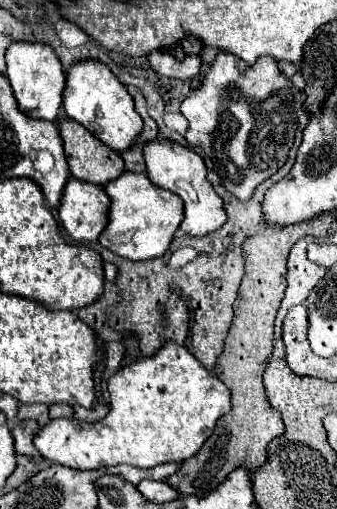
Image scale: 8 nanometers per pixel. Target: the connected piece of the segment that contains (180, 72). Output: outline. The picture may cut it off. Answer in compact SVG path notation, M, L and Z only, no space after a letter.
M154 51L154 53L150 53L148 59L150 59L150 67L158 75L164 75L164 77L172 77L172 79L192 79L198 73L198 61L194 61L194 59L178 61L168 51Z

